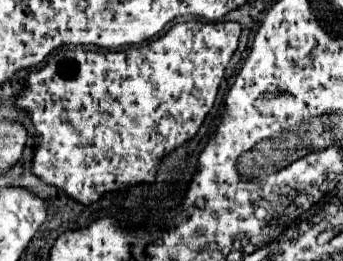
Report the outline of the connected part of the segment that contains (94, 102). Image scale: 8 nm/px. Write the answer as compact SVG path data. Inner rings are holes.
M178 22L172 26L172 30L168 30L164 36L160 36L158 40L148 42L146 46L138 46L138 48L126 48L126 50L108 50L108 52L86 52L86 50L58 50L54 52L46 66L38 72L32 72L28 76L28 86L26 90L16 98L16 106L30 112L32 116L32 124L36 128L37 144L34 150L34 160L32 160L32 172L36 176L40 176L46 184L54 184L58 186L64 194L68 194L70 198L82 202L82 204L90 204L94 200L98 200L104 192L110 190L118 190L124 188L126 184L138 184L138 182L154 182L156 176L156 164L158 160L178 148L180 144L188 142L200 128L204 116L210 112L218 86L222 82L224 76L224 68L228 64L228 60L232 58L236 46L238 46L238 36L240 36L240 24L238 22Z

